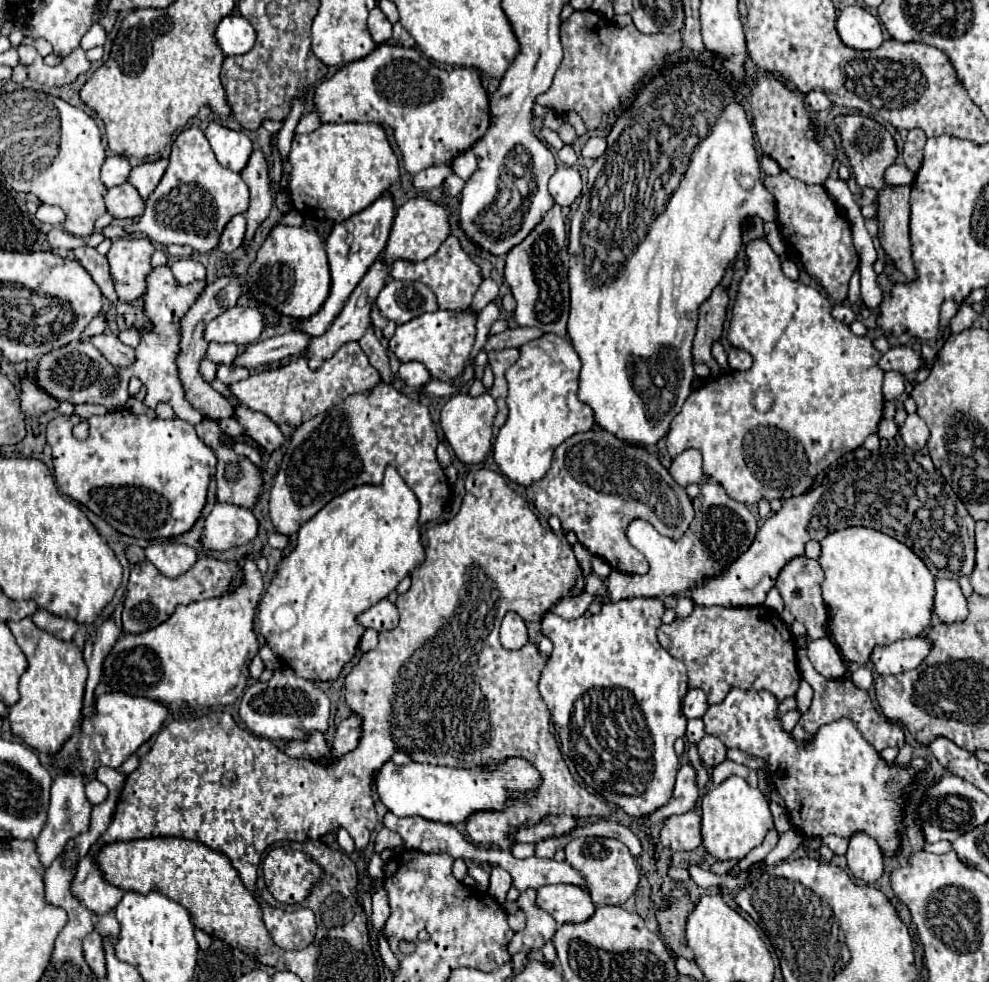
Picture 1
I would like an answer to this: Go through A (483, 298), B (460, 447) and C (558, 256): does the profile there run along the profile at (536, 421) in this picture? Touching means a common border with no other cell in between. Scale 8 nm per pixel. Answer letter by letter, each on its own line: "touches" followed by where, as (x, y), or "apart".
A: apart
B: touches (492, 441)
C: touches (556, 334)

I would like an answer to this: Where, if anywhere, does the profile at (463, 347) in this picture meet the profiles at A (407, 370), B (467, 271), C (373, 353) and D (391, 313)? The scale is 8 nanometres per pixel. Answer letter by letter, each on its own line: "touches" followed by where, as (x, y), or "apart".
A: touches (421, 362)
B: touches (454, 310)
C: touches (389, 351)
D: touches (417, 316)

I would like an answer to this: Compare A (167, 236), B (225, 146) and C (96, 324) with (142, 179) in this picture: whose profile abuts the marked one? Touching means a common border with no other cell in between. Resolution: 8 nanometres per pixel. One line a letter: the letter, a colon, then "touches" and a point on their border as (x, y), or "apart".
A: touches (159, 180)
B: apart
C: apart

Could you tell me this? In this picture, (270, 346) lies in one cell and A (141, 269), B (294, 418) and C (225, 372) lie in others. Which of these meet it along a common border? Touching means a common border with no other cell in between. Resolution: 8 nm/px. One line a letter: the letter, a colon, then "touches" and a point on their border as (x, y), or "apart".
A: apart
B: touches (294, 356)
C: touches (239, 367)

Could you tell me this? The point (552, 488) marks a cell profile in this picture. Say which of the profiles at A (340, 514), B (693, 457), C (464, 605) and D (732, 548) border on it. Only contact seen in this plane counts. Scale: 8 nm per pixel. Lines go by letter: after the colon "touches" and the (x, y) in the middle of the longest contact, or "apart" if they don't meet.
A: apart
B: touches (675, 479)
C: touches (533, 507)
D: touches (657, 532)

